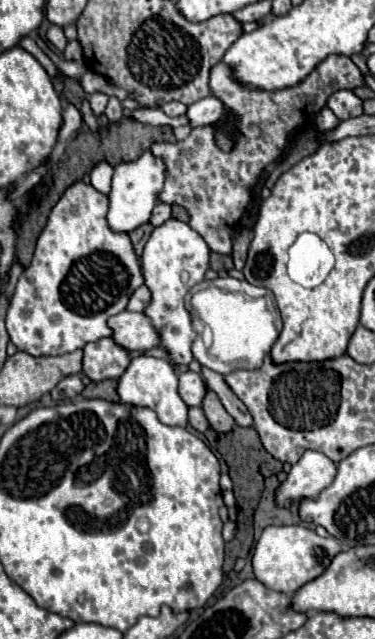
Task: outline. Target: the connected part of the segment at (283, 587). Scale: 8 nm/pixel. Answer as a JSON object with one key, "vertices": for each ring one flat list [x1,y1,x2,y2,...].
{"vertices":[[269,526,263,530,261,538,255,544,253,552,253,572,255,578,269,590,295,594,301,584,307,584,309,580,315,580,325,572,325,568,331,564,333,556,341,552,343,548,333,536,321,538,311,528,305,526]]}

